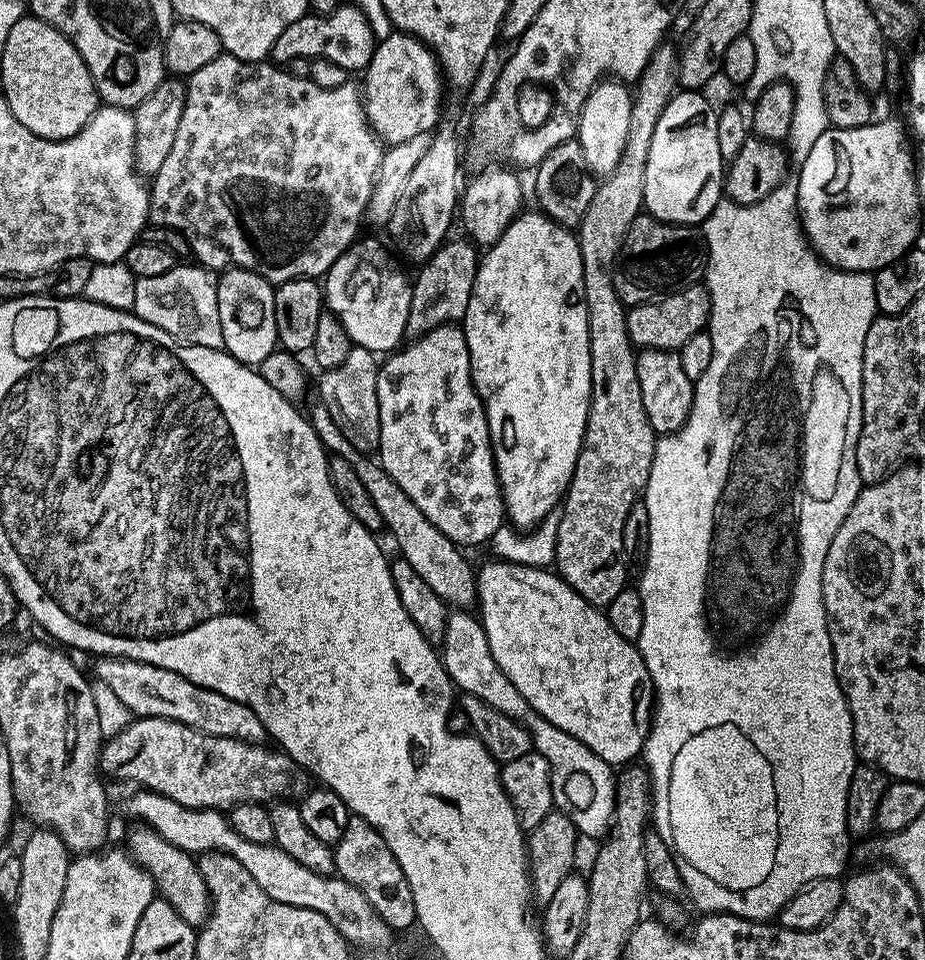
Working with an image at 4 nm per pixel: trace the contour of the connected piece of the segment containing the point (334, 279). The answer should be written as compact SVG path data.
M357 239L348 251L332 263L332 269L323 277L322 291L327 311L338 318L353 345L377 354L391 354L401 347L410 318L412 280L400 269L399 262L378 241Z

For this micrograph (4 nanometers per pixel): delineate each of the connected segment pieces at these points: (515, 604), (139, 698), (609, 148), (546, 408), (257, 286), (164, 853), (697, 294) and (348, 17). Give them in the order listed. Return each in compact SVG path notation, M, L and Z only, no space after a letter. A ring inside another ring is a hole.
M498 559L491 563L479 565L476 573L476 604L480 608L478 619L486 630L486 642L490 642L490 654L494 654L502 674L514 682L518 694L530 702L539 716L578 738L598 758L613 766L635 761L632 759L643 753L654 711L652 679L639 647L622 638L610 626L607 615L586 602L555 571Z
M100 658L95 663L95 679L99 683L110 686L110 690L114 690L118 699L137 717L157 716L174 722L182 722L186 726L218 738L234 738L247 744L265 743L266 733L258 714L254 714L250 706L242 702L234 702L234 698L226 698L226 694L206 690L182 678L176 672L153 664L143 664L137 660Z
M605 78L592 87L582 106L575 139L581 144L582 158L593 177L606 177L612 173L614 166L618 166L618 158L626 148L626 134L630 134L632 97L633 93L625 81Z
M540 210L521 211L510 226L487 249L488 252L479 257L476 265L476 277L470 294L472 307L466 310L462 321L464 337L470 350L470 366L472 367L472 381L476 393L484 403L486 422L490 430L492 453L496 459L496 473L500 479L500 492L504 495L504 511L511 527L527 530L543 522L548 516L557 511L563 501L568 484L572 481L574 466L578 462L578 454L582 450L582 442L586 434L588 411L592 401L592 375L590 374L590 334L588 333L588 303L584 300L584 271L582 270L582 254L579 239L567 227L556 224L550 217Z
M226 268L219 273L218 322L222 322L223 351L249 366L258 366L267 356L277 351L276 323L274 322L275 287L266 278L245 268Z
M137 823L129 830L126 851L152 876L152 881L155 882L158 889L159 899L170 902L170 906L174 906L174 910L178 910L178 914L182 914L182 918L186 918L189 926L199 929L208 918L212 899L200 873L197 857L193 853L178 850L178 846L166 842L166 838L162 838L162 834L158 834L141 823Z
M697 282L680 292L672 292L659 300L651 300L648 304L631 305L627 309L626 330L637 349L657 348L667 352L679 350L686 338L694 338L694 334L707 329L711 305L707 287Z
M344 2L329 16L305 14L298 18L298 22L288 24L286 30L282 30L278 42L274 42L270 56L280 66L287 65L288 60L295 56L301 56L310 61L338 62L338 66L345 68L349 74L360 74L367 69L377 43L377 37L372 35L368 19L362 14L362 10Z

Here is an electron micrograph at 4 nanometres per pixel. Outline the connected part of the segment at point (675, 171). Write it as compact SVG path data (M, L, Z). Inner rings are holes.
M680 90L673 95L671 102L664 107L662 114L658 118L658 126L654 126L654 138L650 138L650 158L646 158L646 186L644 187L644 208L651 215L660 220L665 220L668 224L687 224L689 226L703 225L704 220L713 212L717 204L721 203L722 193L724 191L724 178L726 175L726 162L720 153L718 146L718 115L717 109L712 109L710 101L704 97L705 93L700 90Z

